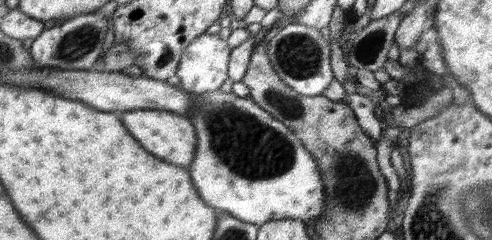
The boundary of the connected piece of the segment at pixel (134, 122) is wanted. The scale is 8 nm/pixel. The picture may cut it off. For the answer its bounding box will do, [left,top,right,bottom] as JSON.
[119,109,196,169]

